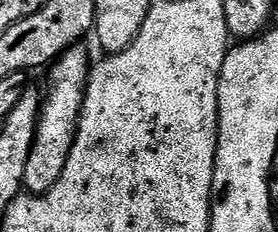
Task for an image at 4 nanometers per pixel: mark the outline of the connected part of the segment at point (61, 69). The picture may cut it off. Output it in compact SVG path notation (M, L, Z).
M76 44L66 50L56 62L52 63L49 74L49 91L46 89L41 104L41 117L37 119L37 135L31 148L31 156L27 156L27 172L23 172L24 189L31 194L46 194L55 188L59 176L63 176L63 168L67 164L67 156L75 144L77 125L81 119L81 109L85 99L85 89L89 83L91 61L86 47Z

